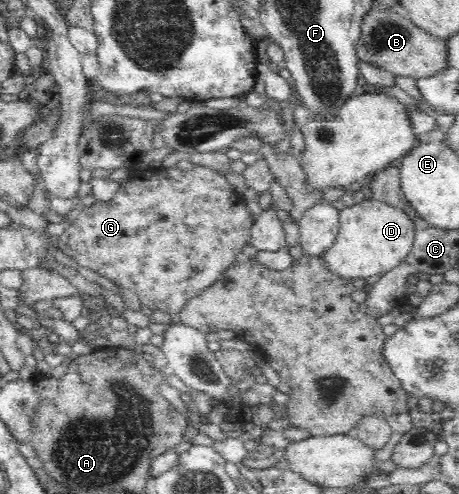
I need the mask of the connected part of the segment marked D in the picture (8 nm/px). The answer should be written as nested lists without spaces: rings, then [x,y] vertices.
[[[359,199],[353,205],[347,206],[339,211],[339,234],[335,239],[332,249],[324,256],[331,272],[344,278],[366,279],[375,275],[384,275],[397,268],[412,251],[416,234],[414,219],[398,207],[388,203],[372,199]]]

